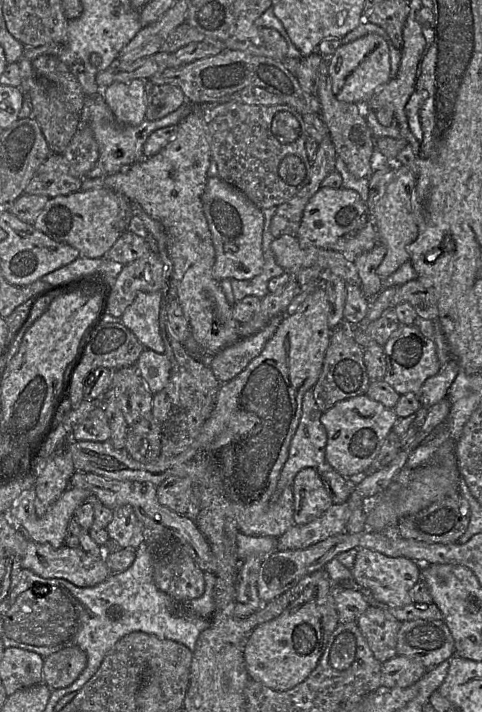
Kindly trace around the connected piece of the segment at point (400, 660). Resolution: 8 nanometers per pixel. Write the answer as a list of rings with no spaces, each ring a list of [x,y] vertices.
[[[395,656],[381,665],[381,688],[406,688],[418,682],[427,672],[418,660]]]

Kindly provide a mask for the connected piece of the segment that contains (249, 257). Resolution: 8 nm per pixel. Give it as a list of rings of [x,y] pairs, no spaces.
[[[220,177],[208,178],[202,195],[202,205],[215,249],[215,262],[212,268],[214,278],[218,281],[223,279],[249,280],[261,274],[265,264],[262,250],[265,218],[262,210],[250,201],[243,192]]]

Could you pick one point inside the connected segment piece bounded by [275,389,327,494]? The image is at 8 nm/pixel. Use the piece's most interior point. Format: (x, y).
(307, 448)

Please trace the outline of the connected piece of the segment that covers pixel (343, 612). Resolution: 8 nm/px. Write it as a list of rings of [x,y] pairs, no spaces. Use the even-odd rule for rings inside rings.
[[[333,584],[333,597],[339,623],[356,621],[368,608],[365,591],[360,587]]]

